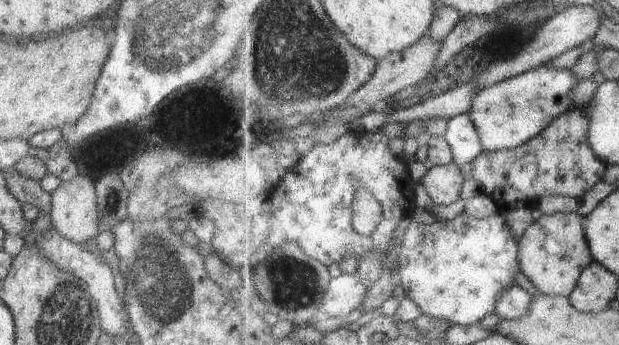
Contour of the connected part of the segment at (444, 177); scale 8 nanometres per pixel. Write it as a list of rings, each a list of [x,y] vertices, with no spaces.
[[[459,164],[433,165],[427,170],[421,185],[427,187],[427,191],[435,203],[453,205],[463,195],[465,175]]]

